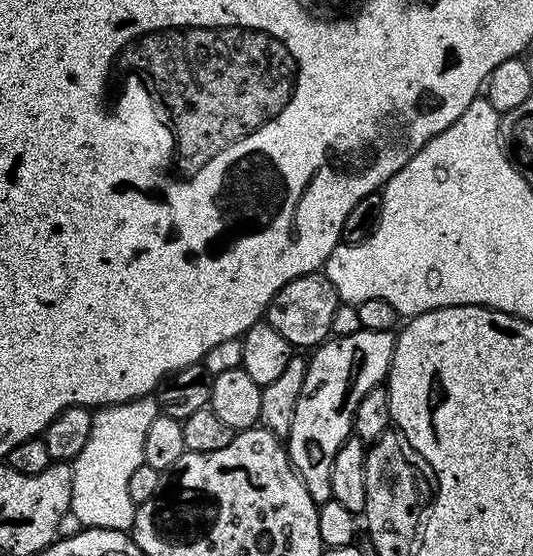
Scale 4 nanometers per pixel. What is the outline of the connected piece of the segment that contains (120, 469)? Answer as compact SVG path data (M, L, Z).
M155 398L132 399L129 403L115 403L112 407L99 408L93 414L90 425L90 437L82 448L82 453L73 459L72 465L72 512L78 517L81 528L97 527L111 531L131 532L136 516L137 504L130 501L130 477L138 465L144 463L142 445L146 441L146 432L158 414Z

